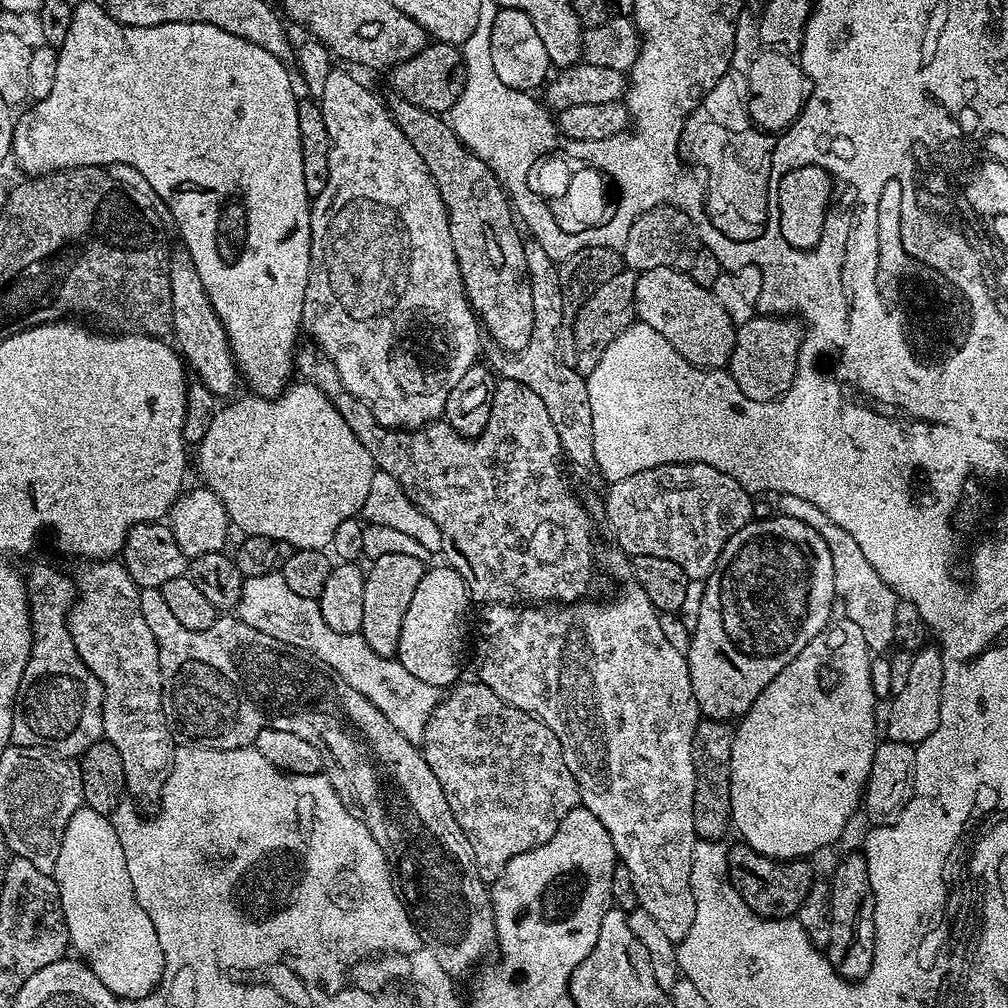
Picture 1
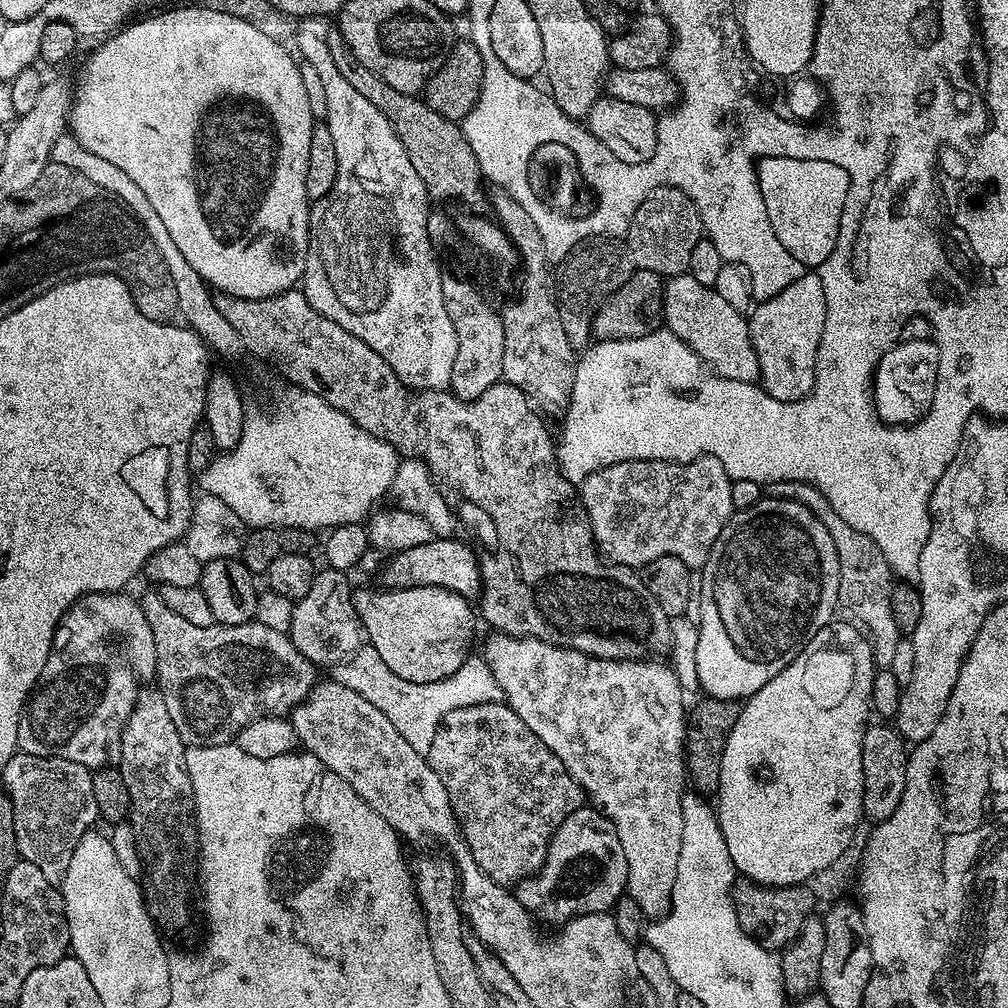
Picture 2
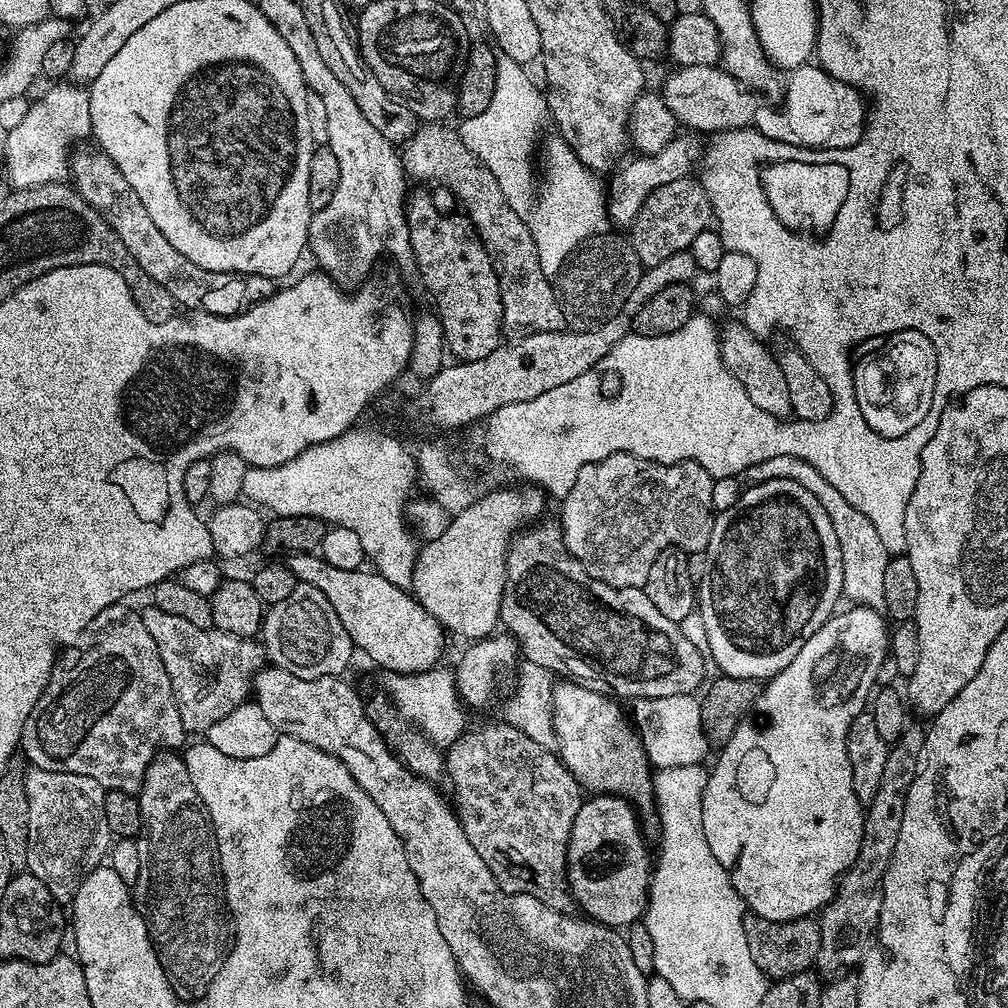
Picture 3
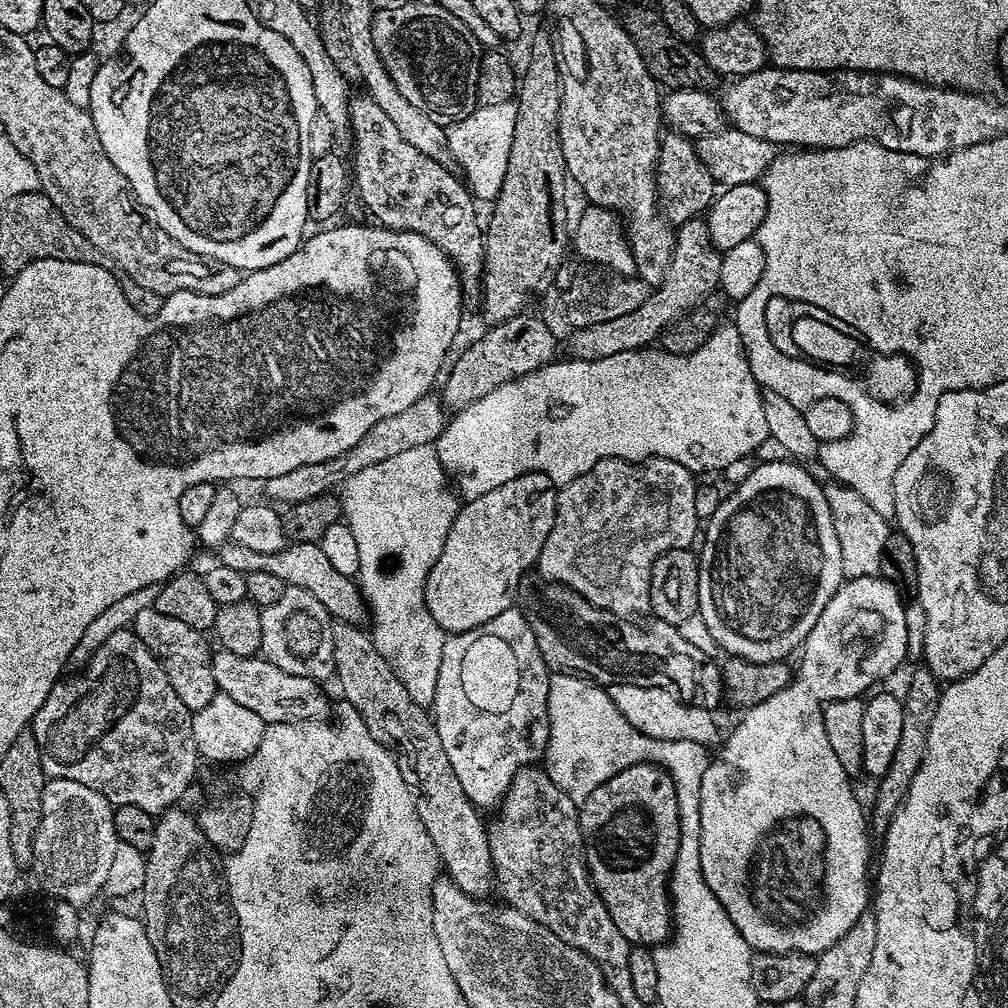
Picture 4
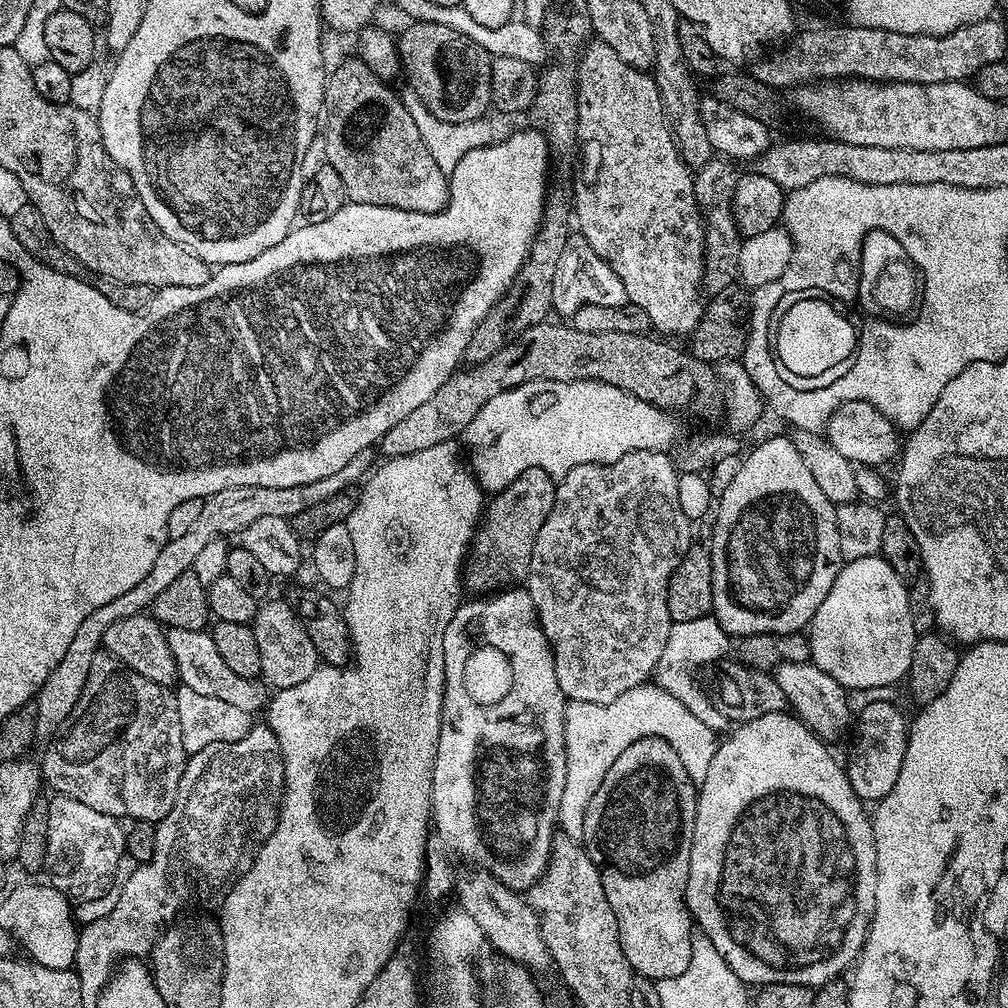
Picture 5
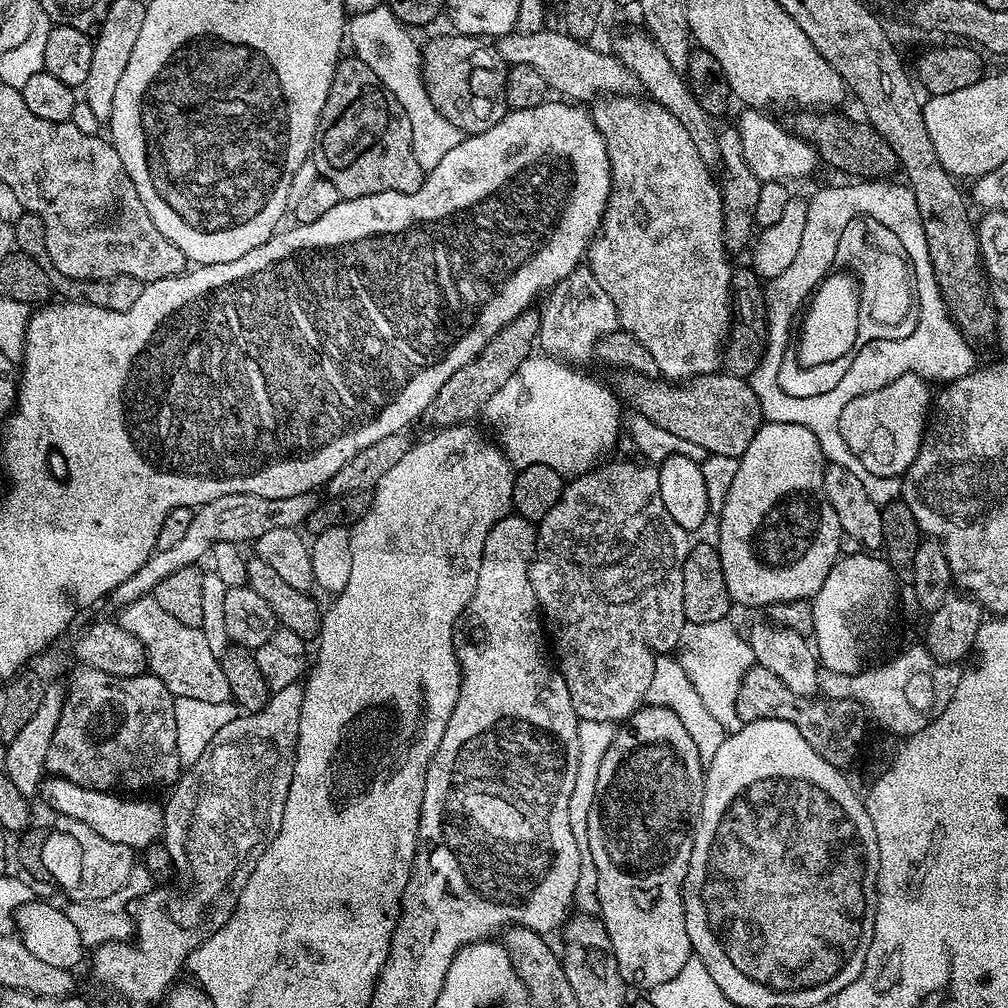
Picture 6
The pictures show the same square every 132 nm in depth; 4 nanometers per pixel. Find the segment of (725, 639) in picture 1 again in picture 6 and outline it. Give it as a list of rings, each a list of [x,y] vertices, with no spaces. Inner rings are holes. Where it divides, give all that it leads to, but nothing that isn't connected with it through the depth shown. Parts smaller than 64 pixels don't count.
[[[764,422],[738,459],[738,474],[734,474],[730,494],[726,494],[726,502],[718,513],[722,574],[726,574],[726,588],[733,601],[737,605],[767,609],[778,602],[815,597],[842,555],[838,514],[834,514],[834,506],[830,506],[824,489],[826,454],[820,449],[820,439],[795,422]]]

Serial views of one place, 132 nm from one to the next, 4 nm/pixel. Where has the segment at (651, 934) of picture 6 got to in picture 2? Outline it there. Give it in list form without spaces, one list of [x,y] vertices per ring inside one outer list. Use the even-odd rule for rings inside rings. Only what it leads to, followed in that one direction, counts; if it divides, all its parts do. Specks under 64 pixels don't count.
[[[581,806],[558,826],[554,838],[548,844],[548,853],[544,865],[536,871],[535,876],[521,880],[514,895],[520,899],[522,906],[532,913],[537,921],[545,920],[548,924],[563,925],[575,916],[585,916],[591,912],[606,912],[615,908],[620,897],[625,895],[628,887],[628,867],[626,853],[622,851],[622,842],[618,842],[618,830],[605,818],[603,812],[591,806]]]

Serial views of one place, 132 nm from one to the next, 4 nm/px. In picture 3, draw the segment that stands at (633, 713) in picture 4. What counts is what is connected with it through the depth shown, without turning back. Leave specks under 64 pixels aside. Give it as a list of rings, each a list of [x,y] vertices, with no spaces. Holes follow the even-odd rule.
[[[670,695],[669,698],[637,700],[633,703],[635,723],[643,733],[644,752],[649,756],[655,752],[671,752],[678,766],[703,763],[707,750],[710,750],[708,736],[702,726],[701,704],[697,695]]]

